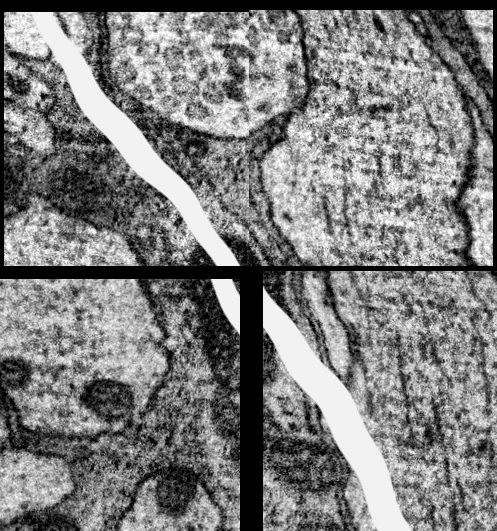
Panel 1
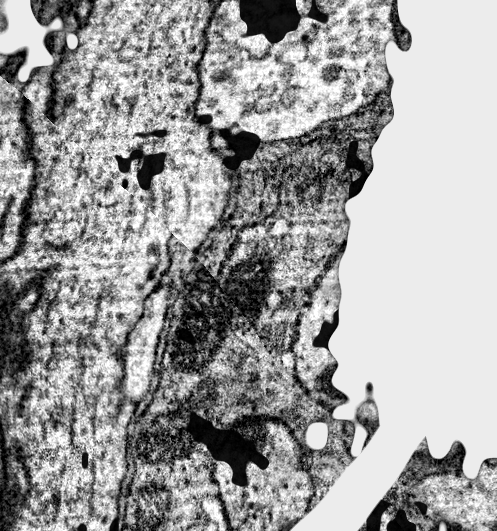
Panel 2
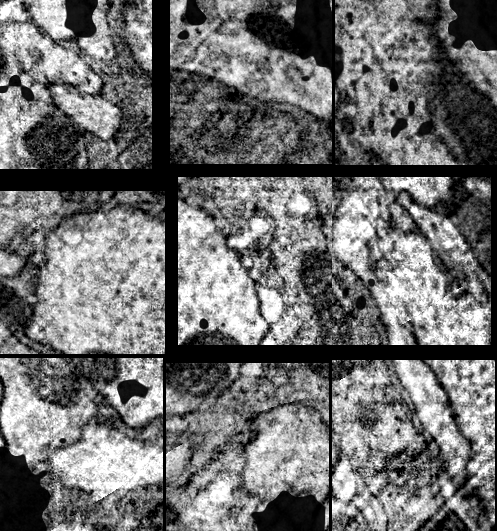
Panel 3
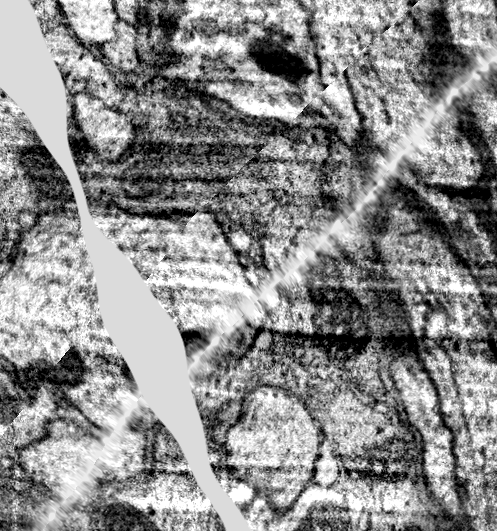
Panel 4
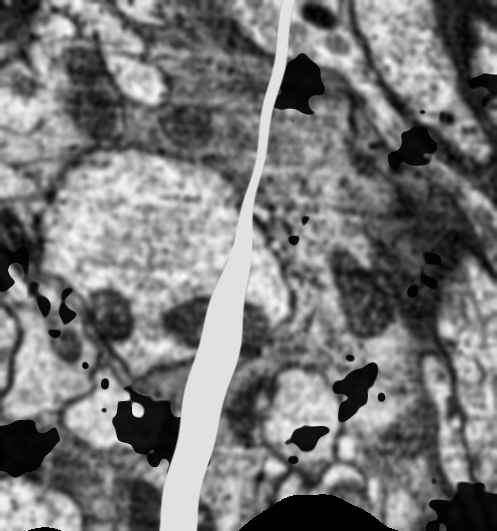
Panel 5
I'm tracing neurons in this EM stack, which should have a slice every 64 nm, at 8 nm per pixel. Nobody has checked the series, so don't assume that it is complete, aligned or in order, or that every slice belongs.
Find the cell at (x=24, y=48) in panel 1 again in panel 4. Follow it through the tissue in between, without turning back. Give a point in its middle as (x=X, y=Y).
(x=88, y=4)

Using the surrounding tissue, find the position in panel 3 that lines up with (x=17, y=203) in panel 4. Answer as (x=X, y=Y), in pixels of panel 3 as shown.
(x=46, y=206)

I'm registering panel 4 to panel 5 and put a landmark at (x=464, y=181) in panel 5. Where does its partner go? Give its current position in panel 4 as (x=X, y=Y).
(x=446, y=195)

